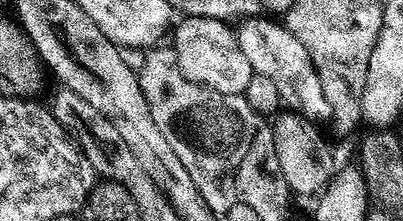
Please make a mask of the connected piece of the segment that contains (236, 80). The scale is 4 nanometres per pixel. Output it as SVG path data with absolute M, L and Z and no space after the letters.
M216 16L192 20L178 47L182 54L182 74L186 74L186 82L202 90L217 92L231 100L247 101L248 95L262 78L254 70L254 62L250 62L250 58L246 58L242 51L242 46L238 46L234 34L230 34L224 25L223 19Z

